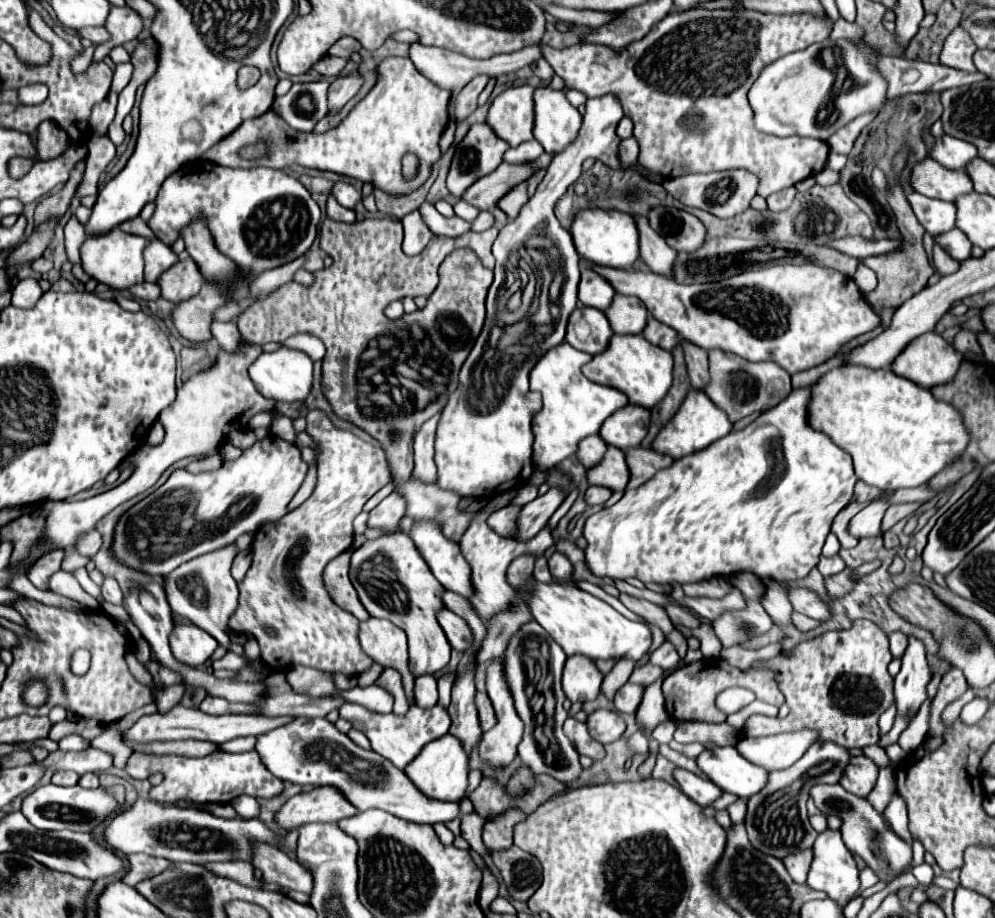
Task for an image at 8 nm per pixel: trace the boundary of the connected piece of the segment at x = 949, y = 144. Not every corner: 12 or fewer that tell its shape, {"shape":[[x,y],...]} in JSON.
{"shape":[[952,136],[936,138],[932,158],[946,168],[966,170],[976,146]]}

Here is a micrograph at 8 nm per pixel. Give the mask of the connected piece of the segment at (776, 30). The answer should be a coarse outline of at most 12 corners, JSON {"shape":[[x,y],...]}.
{"shape":[[668,14],[620,52],[544,58],[570,90],[618,94],[638,164],[744,168],[768,198],[828,144],[754,128],[764,66],[832,20]]}

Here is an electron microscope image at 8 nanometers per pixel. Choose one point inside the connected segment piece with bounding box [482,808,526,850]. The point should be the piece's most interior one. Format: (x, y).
(497, 835)

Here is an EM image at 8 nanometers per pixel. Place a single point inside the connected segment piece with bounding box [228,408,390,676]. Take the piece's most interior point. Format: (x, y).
(283, 590)

